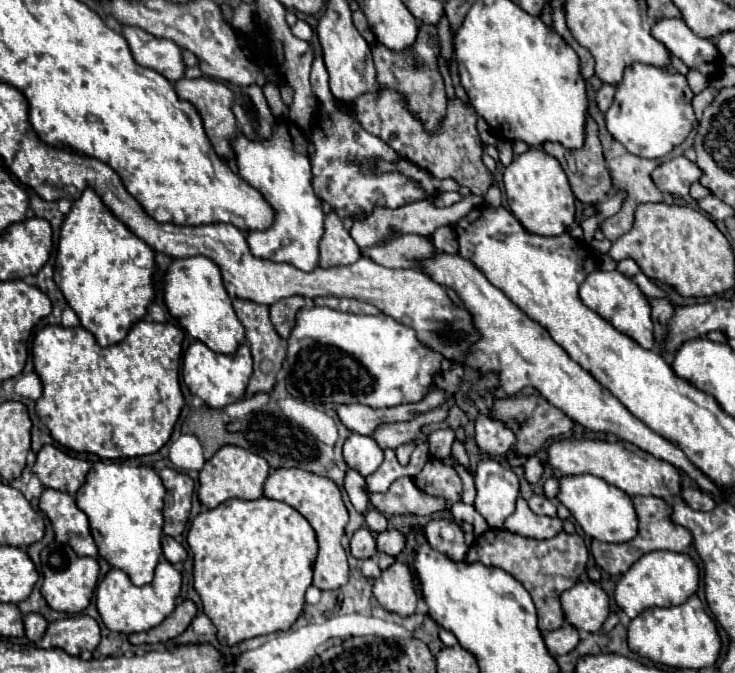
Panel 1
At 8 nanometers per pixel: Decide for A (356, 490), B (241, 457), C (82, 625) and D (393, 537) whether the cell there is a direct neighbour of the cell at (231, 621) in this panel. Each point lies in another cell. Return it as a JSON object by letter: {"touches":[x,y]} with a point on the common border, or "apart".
{"A":"apart","B":{"touches":[234,498]},"C":"apart","D":"apart"}

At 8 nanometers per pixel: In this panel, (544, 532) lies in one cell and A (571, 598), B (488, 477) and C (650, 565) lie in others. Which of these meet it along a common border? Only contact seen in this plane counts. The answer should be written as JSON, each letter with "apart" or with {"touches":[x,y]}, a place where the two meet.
{"A":"apart","B":{"touches":[512,512]},"C":"apart"}

